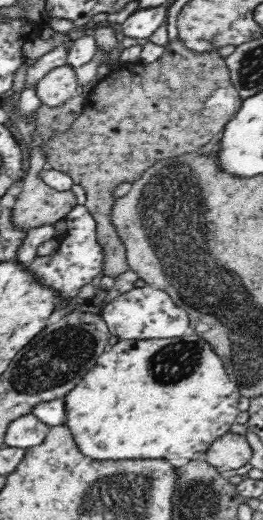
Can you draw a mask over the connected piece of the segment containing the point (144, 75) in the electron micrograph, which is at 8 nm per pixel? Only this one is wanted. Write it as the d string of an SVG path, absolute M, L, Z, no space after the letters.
M179 36L169 40L166 44L162 44L162 46L164 47L163 54L151 63L144 63L141 60L137 60L135 63L120 61L116 69L111 68L110 72L99 80L87 94L86 102L83 104L83 111L78 115L78 118L70 122L70 126L68 126L67 130L64 130L64 132L56 132L52 138L48 138L43 146L44 155L46 156L46 168L67 174L74 182L74 185L80 185L87 194L85 207L90 211L90 215L94 218L94 222L96 222L96 240L98 240L98 245L102 247L102 270L106 276L111 276L112 278L118 276L118 274L122 274L122 272L126 272L129 268L125 253L125 244L122 242L120 236L118 236L118 231L112 222L112 210L115 202L112 196L114 189L124 182L130 183L131 185L134 184L134 182L138 182L143 176L144 171L152 168L152 166L159 161L180 157L184 154L196 154L196 152L200 152L201 148L206 146L212 138L216 138L220 132L223 132L226 124L237 115L237 112L243 105L243 98L234 88L233 82L231 81L230 69L226 64L226 59L220 55L218 49L208 50L206 52L196 52L190 50L181 41Z

